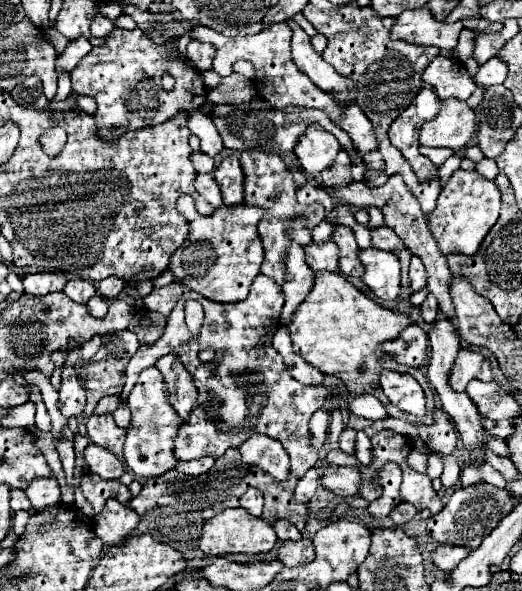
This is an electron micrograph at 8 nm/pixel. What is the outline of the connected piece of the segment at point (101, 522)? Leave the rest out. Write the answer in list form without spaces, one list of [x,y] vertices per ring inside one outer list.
[[[108,499],[104,509],[94,517],[94,531],[106,545],[120,545],[138,525],[140,517],[128,505]]]

